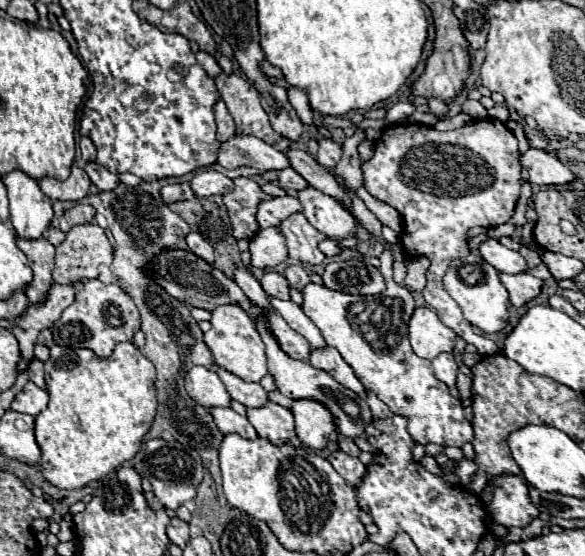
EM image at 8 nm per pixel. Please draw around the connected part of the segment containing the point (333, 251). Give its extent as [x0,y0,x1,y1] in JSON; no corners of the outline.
[318,238,342,256]

